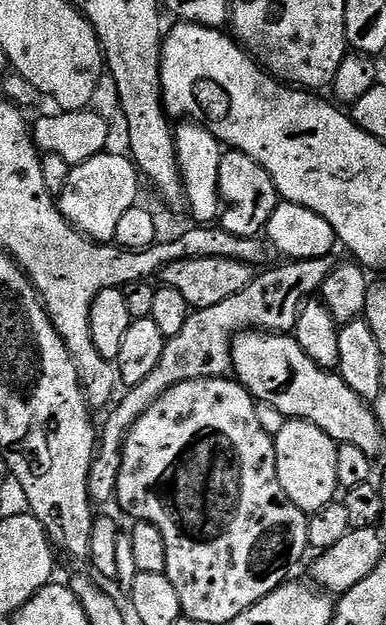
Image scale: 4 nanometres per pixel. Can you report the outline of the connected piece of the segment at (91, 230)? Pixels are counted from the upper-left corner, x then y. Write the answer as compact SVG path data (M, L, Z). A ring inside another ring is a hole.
M106 153L104 155L96 155L91 157L91 161L83 161L77 167L69 168L69 176L67 177L67 185L63 185L63 193L59 197L59 206L63 217L87 238L93 240L94 243L112 244L115 240L115 228L119 226L119 220L122 219L123 213L127 213L127 209L138 206L137 190L140 189L143 179L137 170L136 163L128 154L112 155Z

